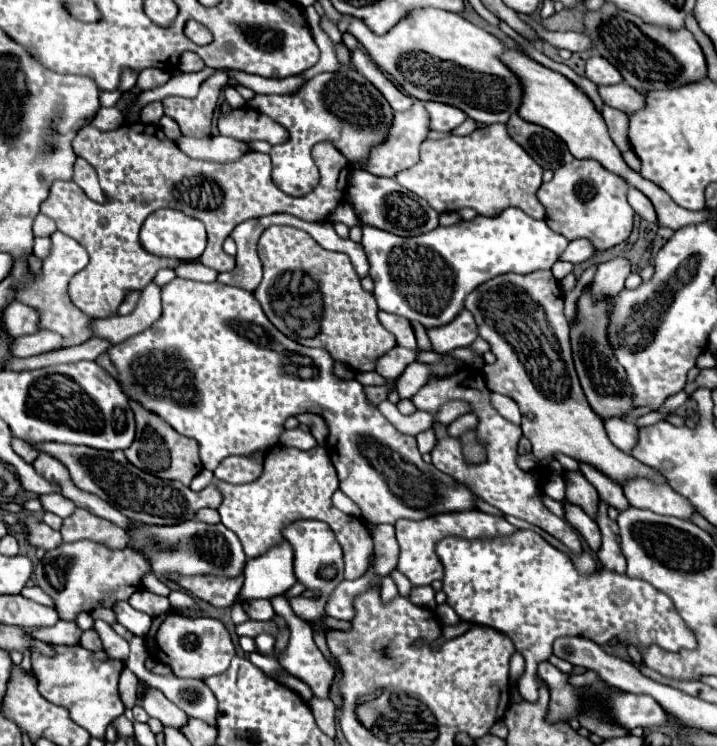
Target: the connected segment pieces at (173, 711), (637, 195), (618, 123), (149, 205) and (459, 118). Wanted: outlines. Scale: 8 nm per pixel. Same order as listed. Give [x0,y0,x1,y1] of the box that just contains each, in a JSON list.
[[141,688,187,730],[627,188,657,224],[603,108,639,172],[41,122,351,318],[425,102,467,132]]

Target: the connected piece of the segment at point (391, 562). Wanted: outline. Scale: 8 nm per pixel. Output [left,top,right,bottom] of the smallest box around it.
[373,524,399,578]

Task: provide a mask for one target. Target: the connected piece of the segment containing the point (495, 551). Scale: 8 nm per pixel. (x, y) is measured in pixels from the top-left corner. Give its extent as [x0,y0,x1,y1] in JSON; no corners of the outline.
[435,530,697,702]

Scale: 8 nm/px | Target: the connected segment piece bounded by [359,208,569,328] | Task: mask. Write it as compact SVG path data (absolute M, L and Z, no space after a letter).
M509 208L497 218L475 216L473 220L467 222L461 220L453 226L439 226L427 234L411 236L411 238L401 238L391 232L367 226L363 222L359 226L363 230L359 244L363 246L365 256L369 260L369 276L375 282L373 296L377 300L379 310L405 316L407 320L415 320L425 328L449 324L463 310L465 296L473 292L479 284L495 276L507 272L529 274L535 270L551 270L551 266L557 262L559 252L563 252L563 248L567 248L569 244L563 236L551 232L545 220L535 220L531 216L525 216L525 212L519 212L517 208Z

